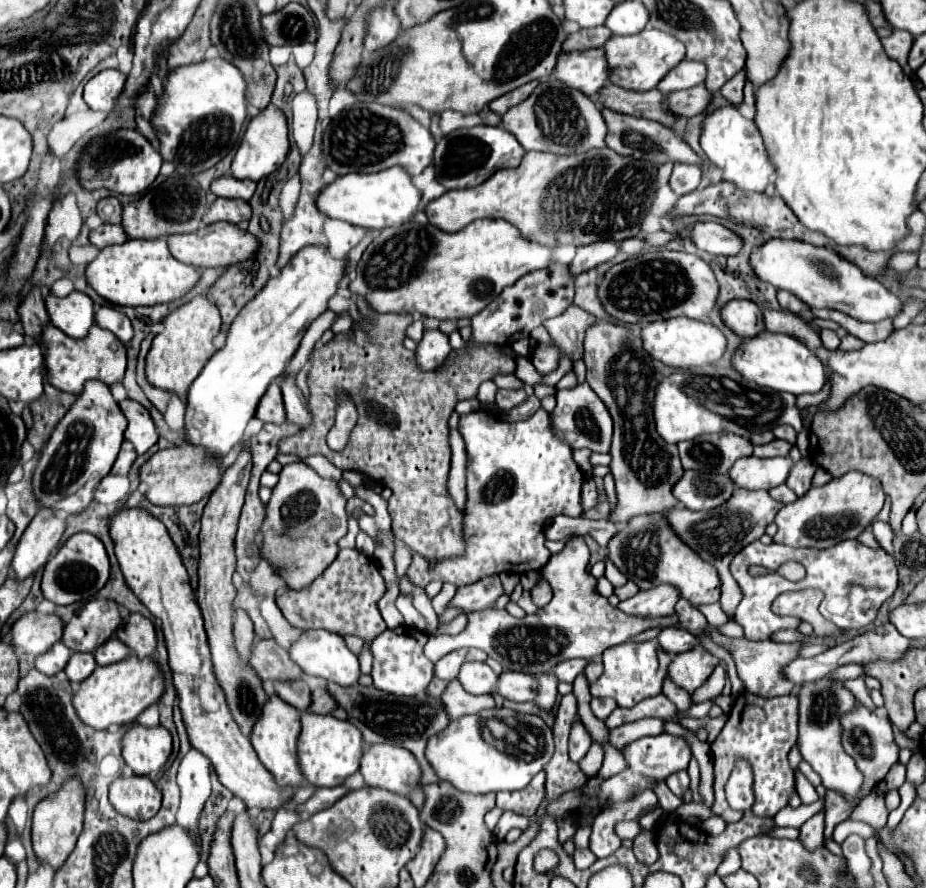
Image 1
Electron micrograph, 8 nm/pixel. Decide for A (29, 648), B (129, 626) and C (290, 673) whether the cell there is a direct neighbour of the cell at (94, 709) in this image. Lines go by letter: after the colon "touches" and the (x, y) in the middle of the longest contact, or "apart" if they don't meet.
A: apart
B: touches (141, 657)
C: apart

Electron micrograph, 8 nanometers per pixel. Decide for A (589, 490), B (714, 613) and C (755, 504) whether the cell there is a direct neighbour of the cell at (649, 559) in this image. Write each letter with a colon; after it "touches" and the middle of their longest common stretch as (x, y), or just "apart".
A: apart
B: touches (708, 604)
C: touches (696, 553)

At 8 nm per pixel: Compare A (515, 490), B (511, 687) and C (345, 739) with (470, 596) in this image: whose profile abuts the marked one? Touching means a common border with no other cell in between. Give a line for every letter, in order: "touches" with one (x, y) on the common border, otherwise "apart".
A: touches (478, 580)
B: apart
C: apart

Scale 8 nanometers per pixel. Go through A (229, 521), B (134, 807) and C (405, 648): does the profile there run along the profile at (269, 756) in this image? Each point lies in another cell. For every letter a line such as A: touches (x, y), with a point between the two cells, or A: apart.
A: touches (259, 715)
B: apart
C: apart

